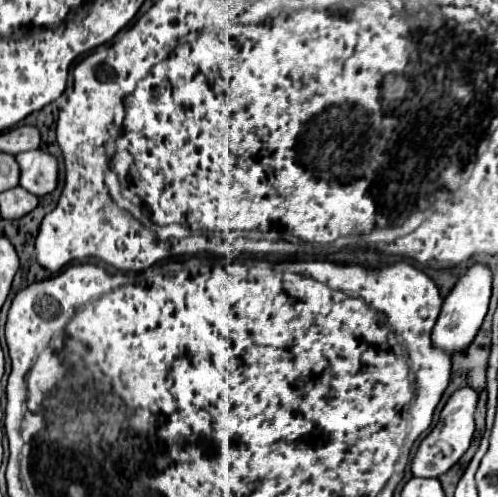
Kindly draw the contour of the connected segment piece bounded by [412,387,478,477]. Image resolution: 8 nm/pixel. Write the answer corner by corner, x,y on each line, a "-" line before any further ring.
462,387
448,399
448,403
444,405
444,409
440,413
438,423
424,437
424,441
420,443
420,447
412,459
412,475
416,475
416,477
440,477
468,451
468,447
472,443
472,435
474,435
476,405
478,405
478,391
474,391
472,387

